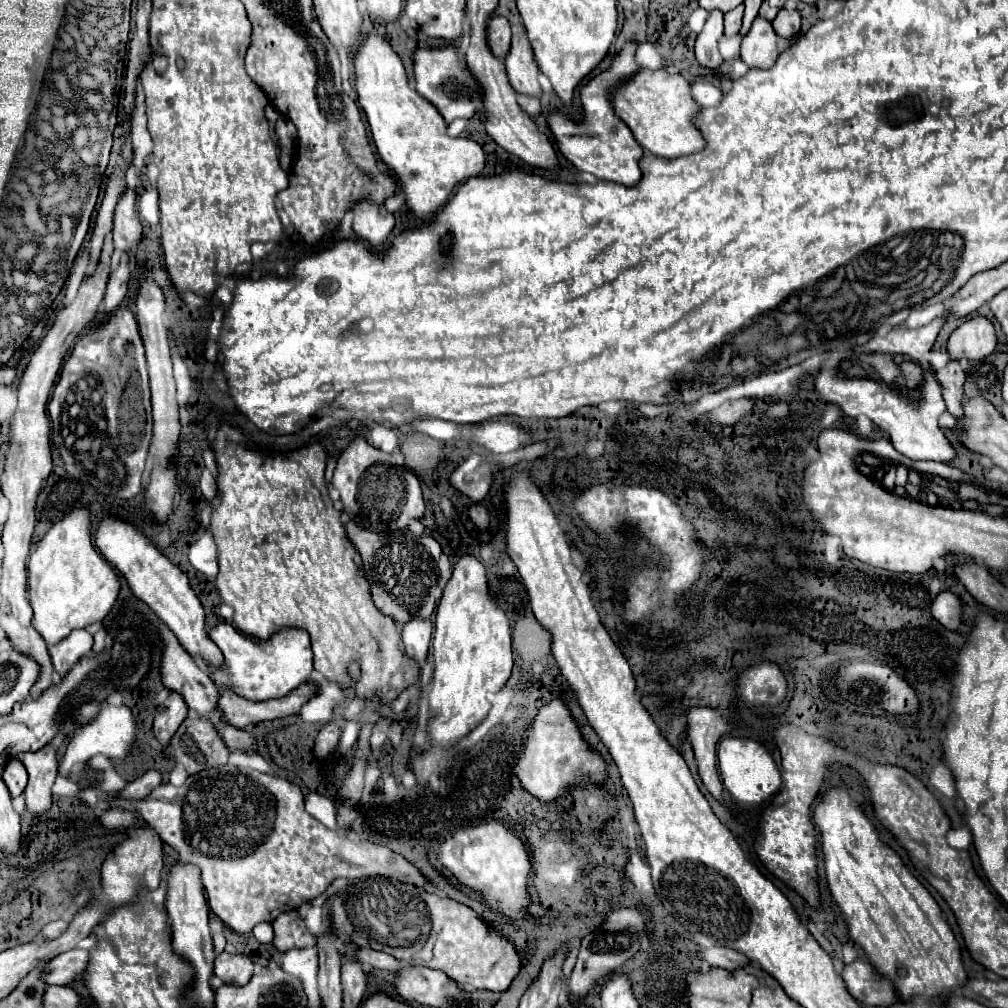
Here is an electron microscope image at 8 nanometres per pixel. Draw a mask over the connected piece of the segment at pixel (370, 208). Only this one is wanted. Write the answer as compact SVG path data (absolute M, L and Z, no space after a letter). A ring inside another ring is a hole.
M368 201L356 203L352 207L352 213L354 213L354 233L376 251L384 249L394 229L394 215L388 213L384 205L372 205Z

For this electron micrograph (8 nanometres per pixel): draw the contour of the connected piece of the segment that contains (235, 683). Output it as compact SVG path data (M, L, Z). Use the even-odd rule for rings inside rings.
M220 623L214 629L210 629L210 637L224 653L226 671L230 679L222 681L222 671L220 671L220 673L210 673L212 681L228 685L234 689L234 693L252 701L286 697L290 691L306 683L314 671L314 653L310 647L310 637L302 629L284 627L276 631L270 639L260 641L256 637L244 635L230 623Z

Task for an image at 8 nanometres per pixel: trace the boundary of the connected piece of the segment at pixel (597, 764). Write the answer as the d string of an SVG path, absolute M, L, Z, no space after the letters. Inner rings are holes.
M560 699L544 705L532 725L526 729L524 735L524 753L520 759L514 761L514 773L518 775L522 787L532 795L538 795L542 801L552 801L560 793L564 793L570 785L592 781L604 781L606 777L606 763L604 759L588 747L582 739L576 721L572 719L570 711Z

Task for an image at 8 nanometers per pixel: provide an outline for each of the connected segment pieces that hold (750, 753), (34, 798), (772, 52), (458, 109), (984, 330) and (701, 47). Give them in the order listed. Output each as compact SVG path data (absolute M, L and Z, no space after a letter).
M722 737L718 743L718 771L724 783L724 789L730 793L732 801L744 813L754 811L760 803L764 803L772 793L780 789L780 771L768 753L768 749L754 739L742 737Z
M48 745L36 753L26 753L22 763L30 775L28 787L24 791L26 809L34 815L44 815L52 807L52 785L58 775L56 751L52 745Z
M758 17L752 23L752 29L742 37L740 59L748 67L768 69L772 67L776 57L778 57L778 45L776 45L776 33L772 29L772 23Z
M454 47L446 49L418 49L414 53L414 77L416 77L416 91L428 99L446 119L446 123L452 123L458 117L470 119L476 113L474 101L468 97L464 87L474 87L476 81L472 81L468 69L460 63Z
M976 315L966 319L948 341L952 359L982 359L996 347L996 329L988 317Z
M712 11L702 33L698 35L696 39L696 59L702 67L708 67L708 69L718 69L724 59L718 51L718 43L722 39L722 11Z

